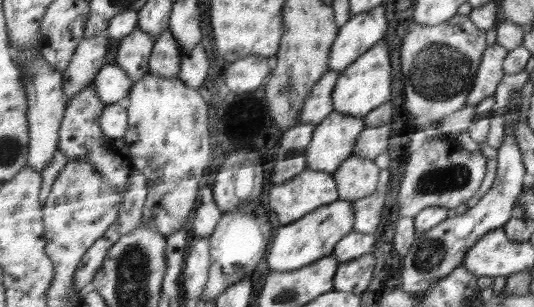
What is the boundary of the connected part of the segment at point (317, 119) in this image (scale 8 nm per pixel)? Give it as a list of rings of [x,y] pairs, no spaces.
[[[328,72],[312,88],[304,104],[303,111],[300,112],[300,124],[312,124],[314,126],[321,124],[335,110],[335,104],[332,103],[336,82],[339,80],[341,72]]]

